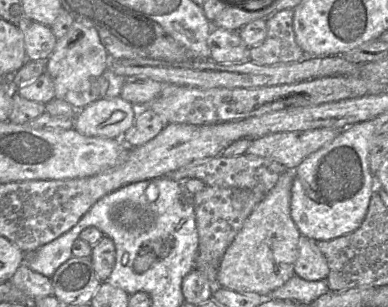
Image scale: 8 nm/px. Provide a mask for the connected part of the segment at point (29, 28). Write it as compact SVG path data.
M27 17L17 25L23 34L27 60L47 61L58 40L51 28Z

